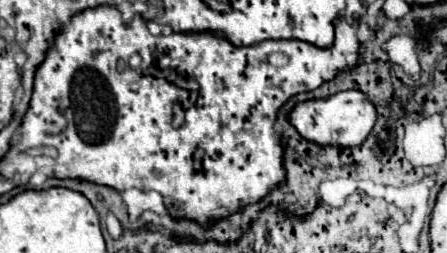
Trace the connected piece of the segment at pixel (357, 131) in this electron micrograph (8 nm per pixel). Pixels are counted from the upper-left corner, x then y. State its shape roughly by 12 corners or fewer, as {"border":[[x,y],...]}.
{"border":[[357,90],[299,102],[289,122],[303,140],[351,148],[377,110]]}

